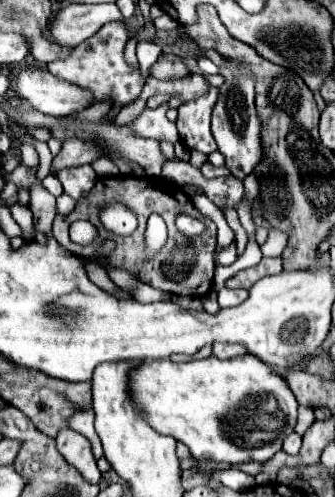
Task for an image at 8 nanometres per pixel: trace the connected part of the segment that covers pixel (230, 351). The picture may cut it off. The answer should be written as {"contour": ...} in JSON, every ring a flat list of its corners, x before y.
{"contour":[[229,343,213,345,213,357,217,357,217,359,231,359,231,357,239,357,239,355,245,355,245,347,241,347,241,345,229,345]]}

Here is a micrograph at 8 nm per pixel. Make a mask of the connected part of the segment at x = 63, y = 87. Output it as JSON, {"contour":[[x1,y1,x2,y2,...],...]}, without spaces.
{"contour":[[21,69,19,71,19,77,13,77,11,79,11,89,25,101,29,103,33,109,45,113,45,115,53,115,53,117,63,117,63,115,73,115,77,113,79,109,85,109,93,103,93,93,79,87,79,85,73,85,73,83,67,83,67,81,61,81,57,79,55,75,51,75,49,71,41,71,41,69]]}

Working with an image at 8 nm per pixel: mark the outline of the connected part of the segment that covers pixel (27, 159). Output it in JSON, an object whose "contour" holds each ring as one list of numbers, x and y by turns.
{"contour":[[27,143,20,145,21,149,21,164,26,167,36,167,39,165,39,156,35,148]]}

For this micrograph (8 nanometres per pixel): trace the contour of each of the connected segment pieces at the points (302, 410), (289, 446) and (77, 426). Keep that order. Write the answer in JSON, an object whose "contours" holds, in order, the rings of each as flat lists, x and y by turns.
{"contours":[[[299,407,299,423,297,423,295,431,301,431,301,435,303,435,313,421,315,421,313,409,309,409,309,407]],[[293,431,293,433,289,433,289,435,285,437,285,441,283,441,283,451,289,453,289,455,297,455,299,449,301,449,301,435]],[[77,409,69,421,67,421,69,429,73,431,79,431,81,435,85,435,93,447,93,455,95,459,103,457,103,447,101,447,101,441,99,441,99,435,95,433,95,427,93,427,93,409]]]}

